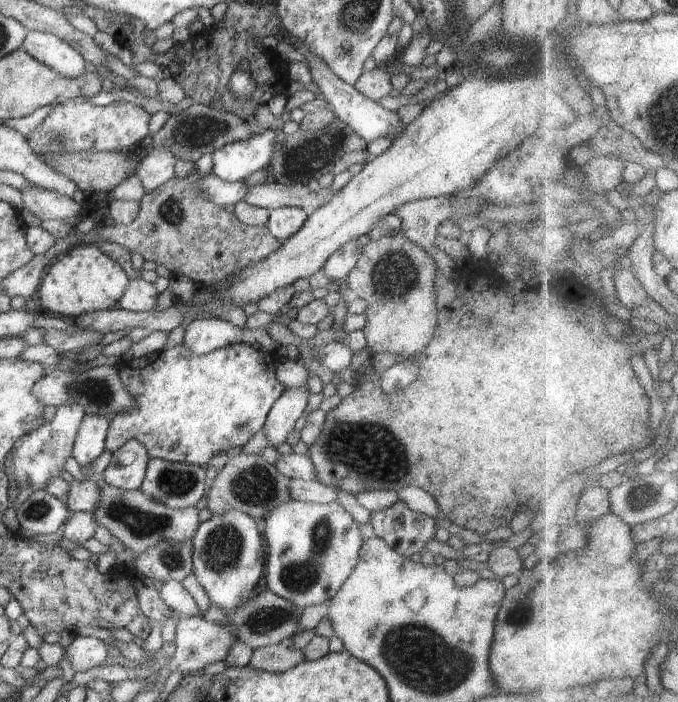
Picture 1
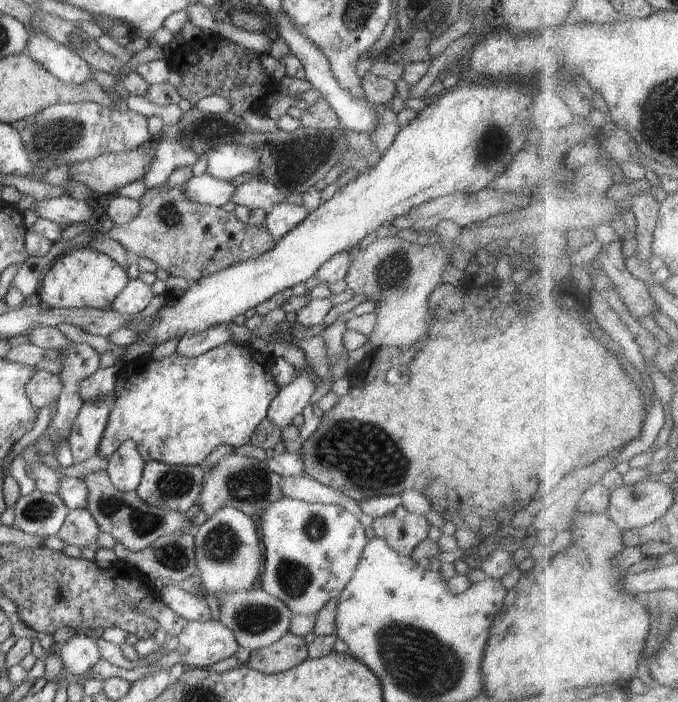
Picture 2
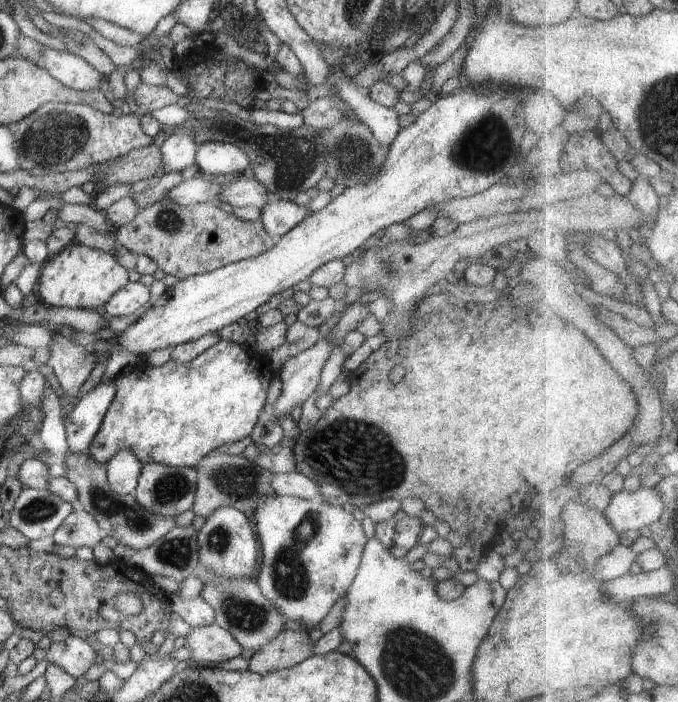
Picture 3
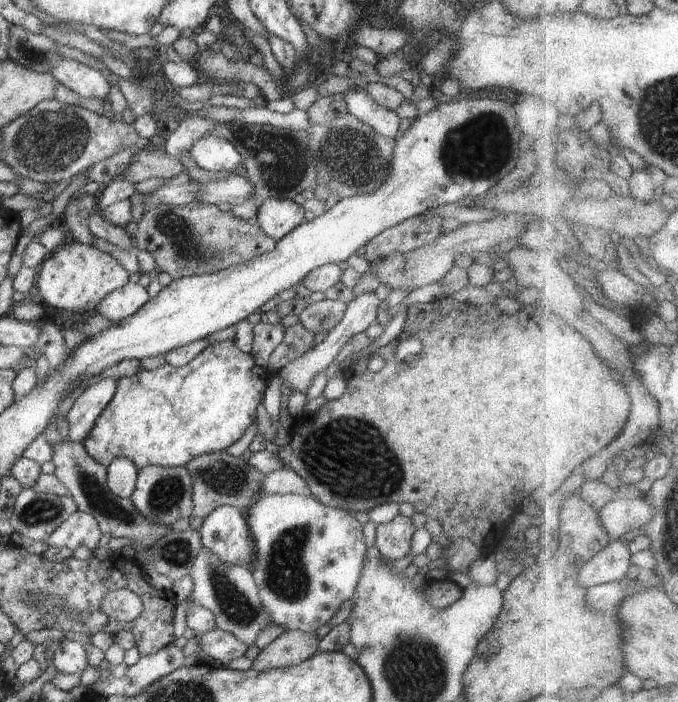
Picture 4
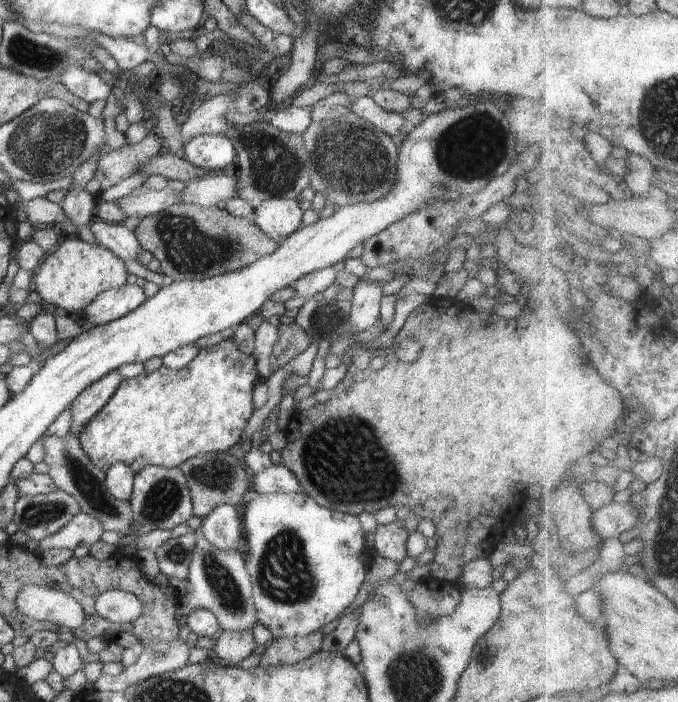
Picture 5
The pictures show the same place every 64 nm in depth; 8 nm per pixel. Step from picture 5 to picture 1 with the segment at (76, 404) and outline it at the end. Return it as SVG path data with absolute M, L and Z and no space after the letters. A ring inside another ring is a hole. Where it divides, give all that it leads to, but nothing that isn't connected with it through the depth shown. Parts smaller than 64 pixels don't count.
M86 413L74 439L71 456L80 466L92 464L105 451L110 418L104 413Z

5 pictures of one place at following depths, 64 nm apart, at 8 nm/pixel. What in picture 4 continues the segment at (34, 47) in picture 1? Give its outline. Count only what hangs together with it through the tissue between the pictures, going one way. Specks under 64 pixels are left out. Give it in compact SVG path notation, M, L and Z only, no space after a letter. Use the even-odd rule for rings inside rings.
M63 58L50 74L67 89L87 99L104 100L110 92L110 84L101 72L72 59Z

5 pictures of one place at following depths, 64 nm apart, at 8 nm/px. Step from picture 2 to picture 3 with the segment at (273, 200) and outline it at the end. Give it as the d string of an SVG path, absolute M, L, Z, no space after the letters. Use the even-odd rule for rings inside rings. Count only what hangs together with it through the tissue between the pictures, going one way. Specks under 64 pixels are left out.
M244 175L223 186L219 196L219 202L228 202L233 207L245 207L248 205L262 208L274 198L269 194L268 189L262 186L255 178L246 178Z

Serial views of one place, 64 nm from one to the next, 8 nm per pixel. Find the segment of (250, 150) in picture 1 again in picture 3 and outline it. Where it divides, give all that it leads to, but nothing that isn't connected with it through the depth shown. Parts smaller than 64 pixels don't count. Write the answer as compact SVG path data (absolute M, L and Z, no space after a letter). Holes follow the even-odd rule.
M208 141L196 145L195 163L206 174L242 174L249 156L232 143Z

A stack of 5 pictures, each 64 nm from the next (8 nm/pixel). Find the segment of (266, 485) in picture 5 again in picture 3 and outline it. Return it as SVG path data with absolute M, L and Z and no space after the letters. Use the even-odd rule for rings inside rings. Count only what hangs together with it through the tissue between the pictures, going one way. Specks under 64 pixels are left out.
M294 469L287 473L273 474L271 483L276 495L290 495L324 502L323 493L319 491L318 485Z

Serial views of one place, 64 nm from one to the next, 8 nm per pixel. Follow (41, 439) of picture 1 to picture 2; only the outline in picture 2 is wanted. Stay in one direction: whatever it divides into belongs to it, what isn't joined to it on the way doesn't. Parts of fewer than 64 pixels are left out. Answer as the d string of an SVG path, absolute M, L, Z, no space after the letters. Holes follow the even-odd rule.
M68 343L65 347L58 348L60 356L58 362L60 362L60 370L57 374L61 383L63 384L60 394L57 396L57 413L50 426L40 438L23 450L22 456L26 461L26 471L32 463L42 463L43 465L49 464L53 468L56 463L55 457L57 456L57 450L62 443L67 443L67 436L70 434L74 420L76 420L77 412L82 406L83 400L81 399L79 388L81 382L92 376L100 366L100 354L90 347L87 343ZM43 438L45 442L38 445L38 441Z

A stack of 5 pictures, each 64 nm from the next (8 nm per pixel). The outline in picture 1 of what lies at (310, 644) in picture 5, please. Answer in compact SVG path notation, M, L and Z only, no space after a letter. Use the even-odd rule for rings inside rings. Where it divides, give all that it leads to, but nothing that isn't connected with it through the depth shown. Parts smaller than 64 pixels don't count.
M293 636L283 638L278 644L253 650L249 665L257 671L283 673L306 660L304 651L293 645Z

